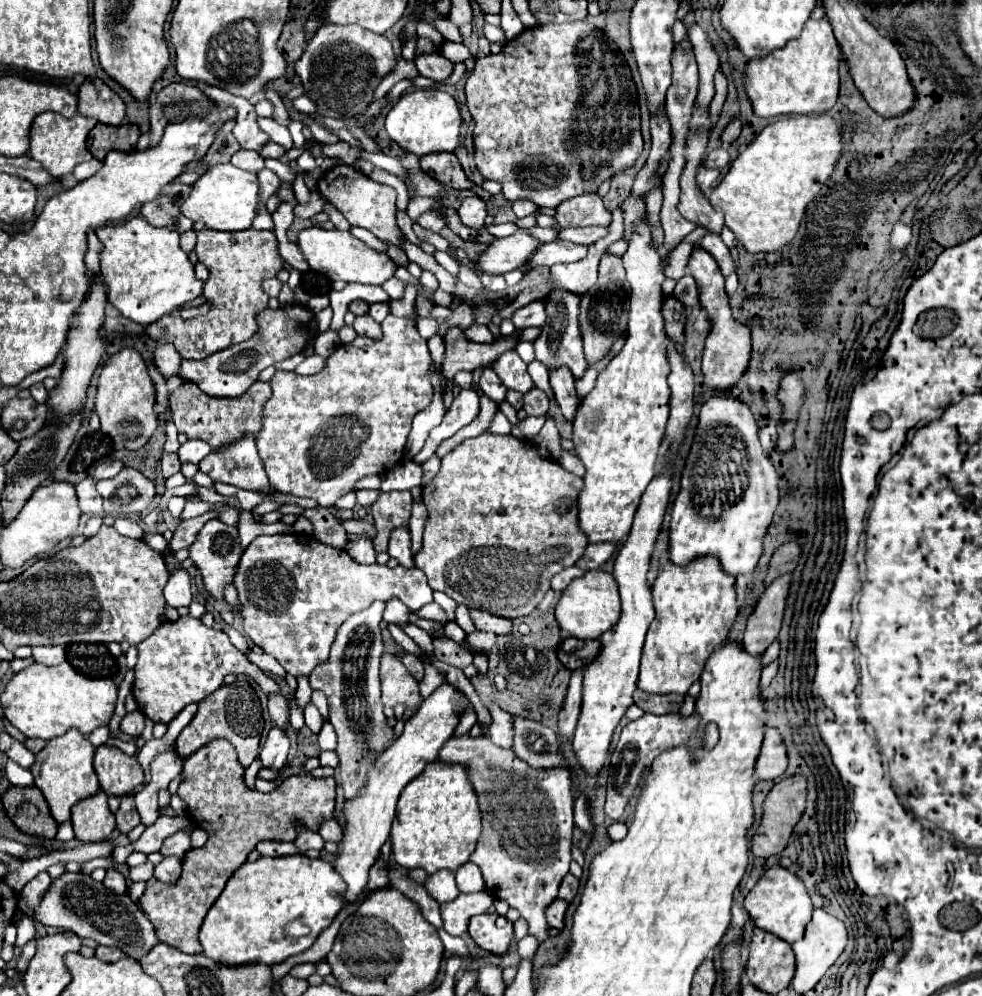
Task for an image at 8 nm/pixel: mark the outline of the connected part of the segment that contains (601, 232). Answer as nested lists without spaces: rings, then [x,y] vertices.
[[[582,227],[582,229],[564,229],[558,233],[558,239],[568,239],[574,243],[584,243],[584,245],[592,245],[594,241],[602,239],[608,235],[608,227]]]

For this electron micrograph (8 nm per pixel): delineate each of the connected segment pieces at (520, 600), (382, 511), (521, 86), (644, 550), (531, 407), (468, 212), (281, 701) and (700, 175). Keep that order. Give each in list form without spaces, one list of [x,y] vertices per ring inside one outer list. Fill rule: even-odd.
[[[482,433],[476,439],[466,439],[462,445],[458,445],[454,451],[450,451],[440,465],[438,475],[422,487],[422,501],[428,507],[428,521],[424,527],[424,539],[422,539],[422,547],[420,551],[414,555],[414,563],[418,569],[424,571],[424,575],[428,577],[428,585],[434,591],[444,591],[448,597],[452,597],[456,603],[462,603],[470,609],[480,609],[480,611],[488,611],[492,615],[498,617],[506,617],[506,619],[516,619],[516,617],[524,617],[528,613],[532,613],[540,601],[544,599],[546,591],[550,589],[550,579],[560,573],[566,567],[572,567],[576,559],[582,557],[588,539],[584,537],[584,533],[580,533],[580,527],[576,525],[576,497],[582,489],[582,479],[568,473],[560,463],[554,463],[548,457],[542,457],[538,453],[538,447],[518,439],[514,435],[496,435],[496,433]]]
[[[392,491],[382,493],[378,501],[372,505],[372,517],[376,535],[372,539],[376,553],[388,551],[388,541],[394,529],[408,527],[412,511],[412,495],[408,491]]]
[[[588,21],[578,23],[564,23],[564,25],[536,25],[530,29],[524,29],[516,39],[508,41],[498,55],[486,55],[482,59],[476,59],[476,67],[472,75],[466,81],[466,99],[470,115],[476,123],[474,127],[474,155],[476,155],[476,167],[484,175],[484,179],[498,181],[502,185],[502,193],[508,201],[516,199],[530,199],[538,207],[552,207],[560,205],[562,201],[584,195],[584,193],[596,193],[596,189],[602,185],[602,167],[604,167],[604,181],[612,179],[614,175],[626,171],[634,165],[638,155],[642,153],[642,133],[640,133],[640,105],[638,105],[638,93],[636,85],[632,81],[630,67],[622,55],[622,51],[616,47],[614,41],[606,37],[602,29]],[[570,139],[576,139],[574,145],[570,145]]]
[[[666,465],[662,473],[658,473],[648,489],[644,491],[640,505],[634,515],[634,523],[630,529],[628,539],[624,541],[622,549],[616,555],[614,561],[614,579],[620,587],[620,599],[622,599],[622,613],[620,621],[608,629],[602,637],[602,649],[596,661],[584,669],[584,685],[582,685],[582,711],[578,717],[578,725],[574,731],[574,755],[584,769],[586,775],[596,777],[610,751],[610,741],[616,725],[620,723],[624,711],[634,703],[632,693],[636,689],[638,679],[638,665],[640,665],[640,653],[644,645],[644,637],[648,631],[648,625],[654,619],[654,605],[652,605],[652,591],[648,585],[648,567],[650,557],[656,545],[656,537],[660,533],[660,525],[670,501],[670,489],[672,489],[672,465]]]
[[[536,385],[528,393],[524,393],[524,411],[528,415],[546,415],[548,411],[548,397]]]
[[[466,197],[458,207],[458,215],[464,225],[482,229],[484,217],[486,217],[486,203],[480,197]]]
[[[282,695],[268,699],[268,711],[270,711],[270,717],[272,717],[276,727],[280,727],[280,729],[288,729],[290,727],[288,703],[286,703],[286,699]]]
[[[702,165],[702,167],[698,167],[698,173],[696,173],[696,183],[698,183],[700,191],[702,191],[706,197],[708,197],[708,193],[712,191],[712,187],[716,185],[718,175],[720,175],[720,171],[718,171],[718,169],[706,169],[704,165]]]

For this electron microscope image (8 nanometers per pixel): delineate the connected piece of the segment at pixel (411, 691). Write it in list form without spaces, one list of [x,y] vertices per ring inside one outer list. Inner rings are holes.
[[[384,653],[382,667],[380,667],[380,681],[382,681],[382,703],[390,709],[396,705],[404,705],[406,709],[418,709],[424,701],[418,689],[418,681],[406,671],[402,659]]]

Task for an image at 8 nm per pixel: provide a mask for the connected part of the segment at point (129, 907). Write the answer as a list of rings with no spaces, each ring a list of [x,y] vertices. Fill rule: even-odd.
[[[64,873],[54,879],[42,897],[42,903],[36,907],[34,919],[44,925],[68,929],[78,937],[90,937],[100,945],[116,945],[134,959],[142,957],[148,949],[152,949],[152,945],[158,943],[152,923],[128,895],[116,895],[90,875],[80,873]]]

